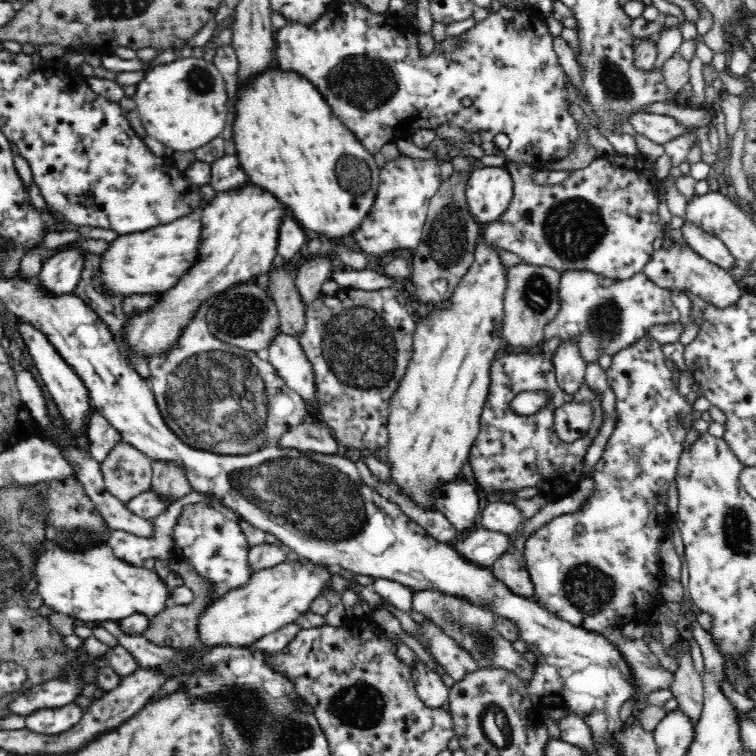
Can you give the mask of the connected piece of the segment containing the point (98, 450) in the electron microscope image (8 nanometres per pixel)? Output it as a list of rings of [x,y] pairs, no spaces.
[[[93,406],[88,410],[83,434],[88,440],[89,452],[98,463],[102,463],[107,458],[106,454],[114,448],[114,444],[122,441],[119,430],[114,429]]]

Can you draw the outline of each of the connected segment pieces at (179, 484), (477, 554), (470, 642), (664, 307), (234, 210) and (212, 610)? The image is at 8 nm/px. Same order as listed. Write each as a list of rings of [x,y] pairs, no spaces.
[[[153,462],[152,469],[153,476],[150,491],[154,491],[164,501],[166,510],[174,501],[192,492],[192,487],[186,479],[184,471],[180,468],[173,466],[173,464]]]
[[[474,527],[451,545],[470,562],[492,567],[512,544],[512,535]]]
[[[421,590],[412,592],[412,608],[421,612],[432,623],[439,626],[446,634],[450,635],[462,648],[468,650],[472,658],[478,663],[478,667],[500,667],[516,673],[524,682],[528,682],[533,676],[533,664],[525,654],[516,652],[509,640],[504,639],[498,631],[494,631],[494,618],[496,613],[486,611],[482,607],[470,601],[452,597],[436,590]]]
[[[562,270],[559,279],[560,310],[556,318],[545,328],[545,340],[556,337],[560,339],[560,342],[574,341],[586,364],[590,361],[597,361],[598,352],[613,357],[620,350],[624,350],[649,334],[649,331],[658,324],[673,324],[680,321],[680,312],[670,299],[669,289],[656,286],[643,272],[635,274],[632,278],[620,280],[609,279],[590,271]]]
[[[246,182],[230,191],[218,191],[214,199],[202,208],[202,236],[196,266],[173,289],[157,294],[161,297],[155,297],[155,306],[146,314],[129,318],[126,324],[127,344],[131,344],[131,348],[144,359],[166,352],[176,344],[182,330],[195,316],[198,304],[229,286],[254,281],[259,274],[266,274],[279,262],[280,226],[290,212],[266,188]]]
[[[301,559],[298,563],[280,563],[269,569],[262,569],[253,572],[252,576],[244,586],[238,586],[228,590],[224,596],[212,599],[204,608],[202,614],[198,614],[198,628],[196,644],[206,645],[206,647],[225,646],[250,646],[260,640],[266,634],[272,634],[287,624],[292,624],[304,612],[308,611],[310,602],[320,595],[320,590],[330,581],[330,575],[326,571],[327,566],[314,564],[306,559]]]

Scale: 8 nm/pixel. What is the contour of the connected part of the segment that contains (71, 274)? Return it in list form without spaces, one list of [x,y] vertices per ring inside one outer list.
[[[70,248],[48,258],[37,275],[40,289],[61,297],[74,292],[83,269],[83,251]]]

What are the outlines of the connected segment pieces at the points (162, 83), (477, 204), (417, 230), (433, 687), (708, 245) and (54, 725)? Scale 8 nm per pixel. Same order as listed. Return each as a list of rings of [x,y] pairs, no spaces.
[[[186,57],[155,66],[136,85],[133,99],[147,134],[174,151],[200,148],[226,128],[226,85],[214,63],[204,58]]]
[[[474,166],[465,187],[469,211],[484,224],[498,221],[509,210],[513,183],[505,166]]]
[[[399,156],[386,164],[379,174],[378,191],[370,213],[352,233],[348,234],[362,253],[384,257],[399,249],[413,250],[421,242],[422,230],[429,212],[429,202],[442,186],[442,170],[438,160],[416,160]]]
[[[418,661],[414,670],[414,683],[418,699],[427,708],[443,708],[448,701],[449,688],[437,672],[428,670]]]
[[[686,220],[679,230],[685,244],[688,244],[688,247],[696,252],[697,256],[720,266],[722,269],[730,269],[741,265],[732,257],[732,254],[729,254],[722,241],[704,233],[690,221]]]
[[[71,703],[61,708],[50,710],[38,710],[34,714],[27,716],[26,727],[29,730],[41,734],[60,734],[70,730],[76,722],[80,722],[84,709],[75,703]]]

